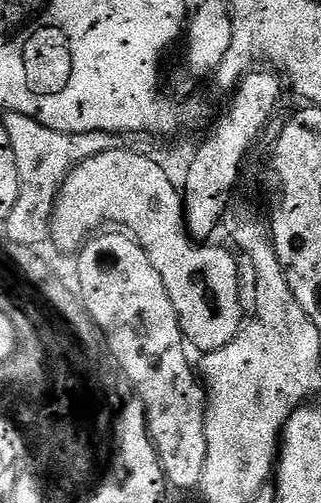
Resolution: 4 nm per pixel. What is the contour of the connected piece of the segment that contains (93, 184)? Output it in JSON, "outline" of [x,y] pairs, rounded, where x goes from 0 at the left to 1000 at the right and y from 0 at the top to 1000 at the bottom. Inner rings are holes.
{"outline":[[[386,296],[315,302],[240,326],[227,342],[215,342],[184,396],[171,402],[156,479],[174,481],[196,497],[234,501],[318,451],[308,449],[318,441],[361,441],[371,447],[361,451],[380,453],[439,485],[477,533],[502,541],[502,557],[514,557],[514,581],[526,581],[526,596],[539,596],[573,674],[598,690],[607,686],[620,700],[701,692],[738,668],[763,638],[757,592],[745,586],[745,521],[701,491],[623,485],[586,465],[583,447],[570,441],[570,390],[561,372],[548,356],[542,362],[520,348],[508,328],[505,320],[480,322],[464,318],[464,310],[427,310],[427,302]]]}

